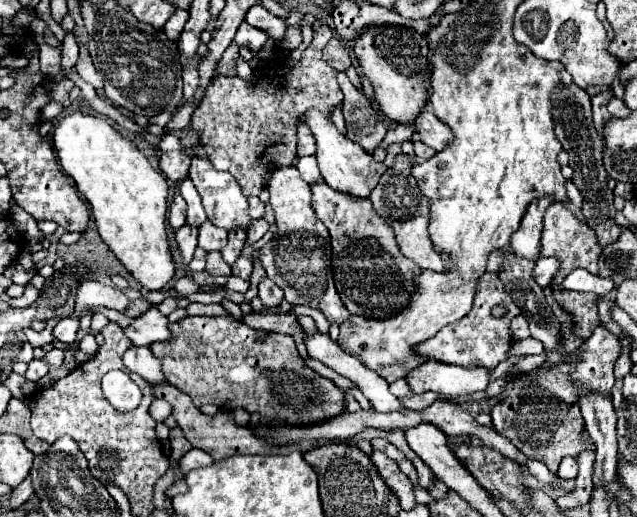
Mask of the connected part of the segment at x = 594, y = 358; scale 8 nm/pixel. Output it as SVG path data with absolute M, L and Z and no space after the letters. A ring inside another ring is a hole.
M606 327L594 329L592 337L576 349L576 357L560 361L548 369L538 369L534 377L516 375L508 379L500 397L500 403L492 407L492 425L498 433L512 441L528 459L542 461L550 473L558 473L558 465L564 457L578 457L582 451L590 451L594 441L584 429L578 401L582 393L608 395L614 385L614 363L620 357L620 339Z

